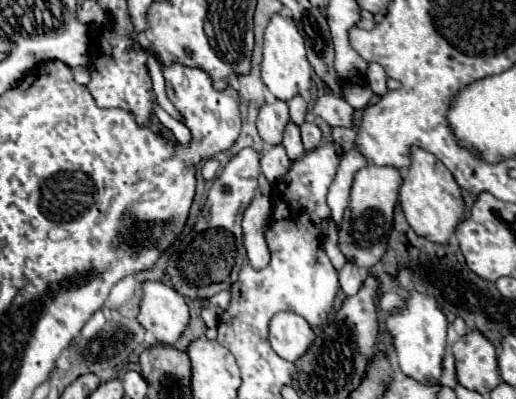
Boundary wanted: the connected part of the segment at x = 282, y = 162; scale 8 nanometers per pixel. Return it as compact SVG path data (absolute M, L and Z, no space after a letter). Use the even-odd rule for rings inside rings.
M278 144L278 146L270 146L268 148L268 152L262 156L260 164L262 164L262 174L266 176L266 180L268 182L276 182L278 178L282 178L288 172L288 166L292 162L286 156L284 146Z

